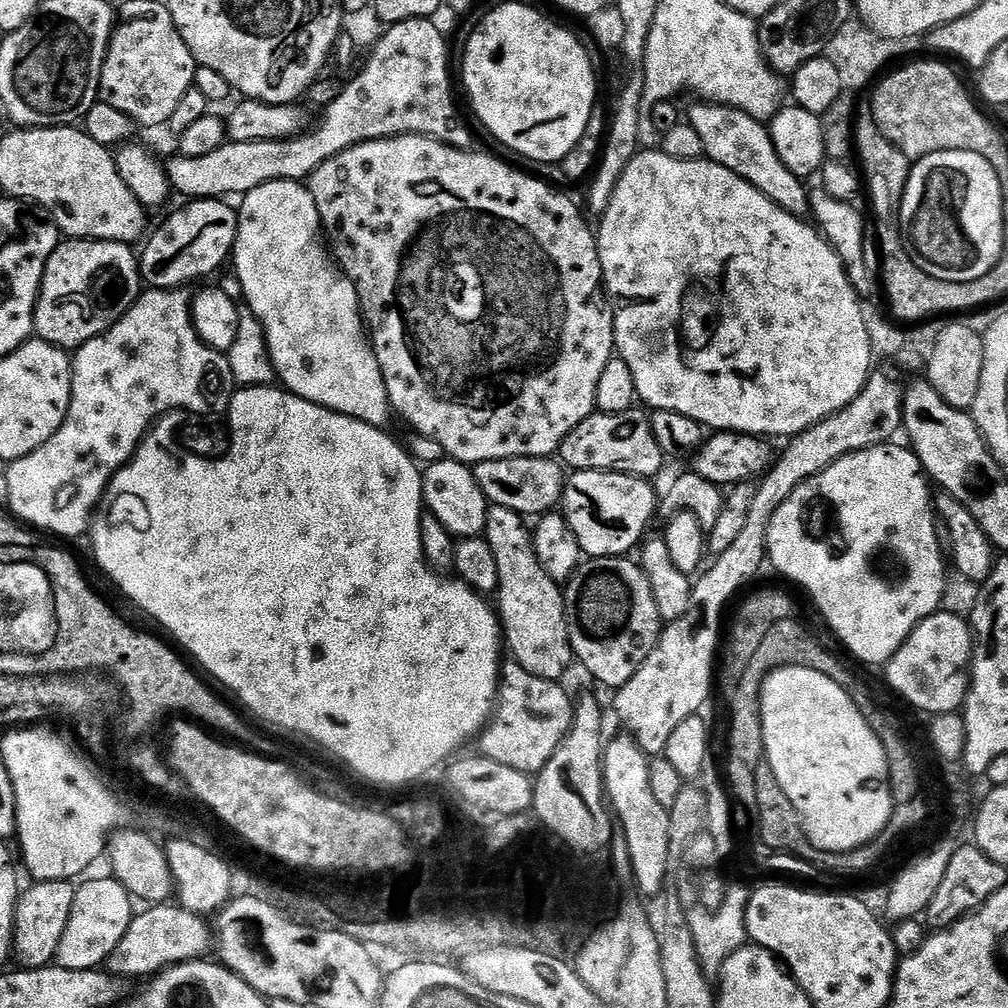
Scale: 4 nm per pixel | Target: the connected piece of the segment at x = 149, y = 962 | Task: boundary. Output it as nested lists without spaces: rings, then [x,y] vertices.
[[[165,902],[155,906],[145,907],[145,912],[137,911],[132,917],[130,926],[126,930],[126,934],[122,938],[122,942],[118,942],[118,946],[114,946],[114,950],[108,955],[106,968],[113,977],[119,976],[144,976],[149,977],[162,968],[168,967],[169,964],[182,964],[186,960],[194,960],[205,955],[204,951],[210,948],[210,928],[203,924],[201,917],[194,912],[188,912],[184,908],[177,906],[172,902]]]

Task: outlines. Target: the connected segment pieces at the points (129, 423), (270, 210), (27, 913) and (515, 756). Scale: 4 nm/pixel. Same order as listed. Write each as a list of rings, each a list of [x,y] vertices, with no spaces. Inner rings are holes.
[[[148,288],[141,291],[140,297],[132,303],[132,309],[128,311],[118,323],[109,328],[103,336],[96,336],[90,342],[86,342],[81,348],[75,349],[72,360],[72,397],[68,413],[64,419],[63,426],[48,439],[38,450],[26,454],[22,458],[11,461],[8,468],[8,504],[25,520],[28,524],[33,524],[36,528],[45,528],[48,532],[53,532],[56,536],[80,536],[85,535],[90,524],[90,517],[94,509],[101,503],[104,489],[108,487],[113,476],[128,463],[136,454],[136,443],[142,431],[147,429],[153,412],[159,412],[162,408],[173,408],[174,406],[185,405],[189,409],[201,409],[209,411],[211,409],[223,409],[230,406],[232,393],[234,391],[234,381],[230,362],[223,352],[216,352],[212,348],[207,348],[200,340],[200,335],[192,329],[192,309],[190,307],[189,293],[184,290],[173,290],[170,288]]]
[[[299,180],[266,182],[243,193],[240,202],[236,217],[236,246],[231,259],[234,264],[236,260],[236,276],[244,291],[243,303],[264,328],[268,353],[272,356],[279,383],[312,404],[375,428],[384,428],[393,410],[388,402],[382,366],[378,366],[378,358],[360,314],[358,290],[330,255],[322,239],[318,206],[314,206],[314,198],[307,187]]]
[[[42,880],[19,893],[16,902],[16,931],[14,948],[29,968],[42,968],[51,965],[56,959],[58,942],[66,931],[66,922],[70,918],[70,906],[74,906],[75,883],[67,880]]]
[[[505,659],[500,666],[490,719],[479,733],[479,755],[519,772],[539,774],[572,725],[574,700],[571,695],[568,697],[562,685],[555,680],[538,678],[538,674],[530,674],[530,670],[523,668],[516,660]]]

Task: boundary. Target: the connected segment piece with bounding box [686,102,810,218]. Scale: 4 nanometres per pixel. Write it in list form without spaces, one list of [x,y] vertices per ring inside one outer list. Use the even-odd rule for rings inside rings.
[[[696,102],[688,108],[686,123],[694,126],[694,131],[702,138],[704,155],[715,164],[726,166],[746,182],[750,182],[766,198],[770,198],[779,208],[785,208],[792,216],[807,217],[810,212],[810,192],[804,189],[805,181],[795,176],[778,158],[774,150],[772,133],[761,121],[750,114],[732,108],[729,104]]]

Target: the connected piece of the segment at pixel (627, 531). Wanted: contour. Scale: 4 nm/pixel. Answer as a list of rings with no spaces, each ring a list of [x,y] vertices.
[[[577,472],[567,477],[562,497],[562,509],[568,519],[566,528],[573,531],[585,557],[624,556],[641,543],[642,537],[649,531],[648,523],[652,520],[656,508],[658,512],[658,492],[651,488],[647,479],[627,476],[625,472]]]

